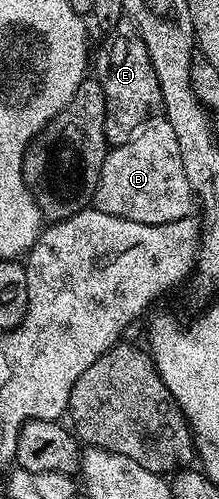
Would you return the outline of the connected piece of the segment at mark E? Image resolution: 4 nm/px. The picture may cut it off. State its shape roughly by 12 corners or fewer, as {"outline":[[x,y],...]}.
{"outline":[[133,21],[107,34],[94,73],[109,146],[162,109],[162,91]]}

